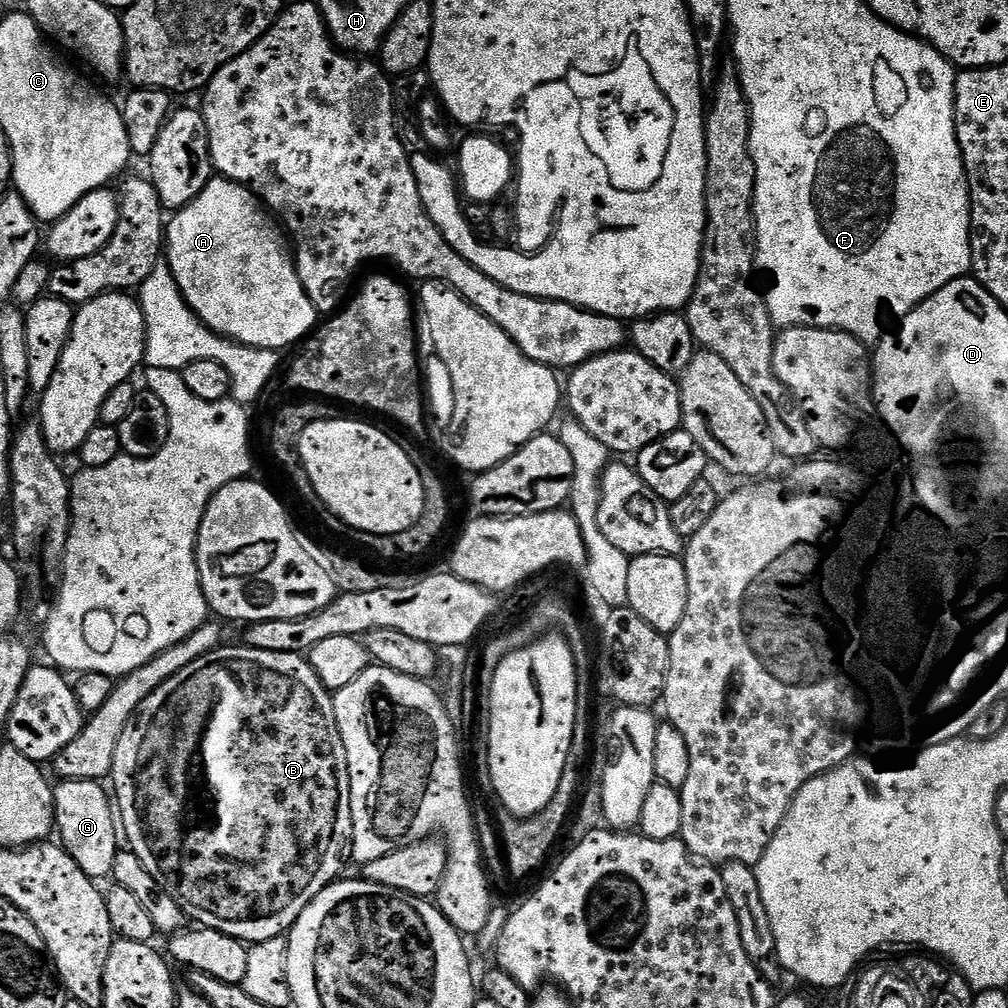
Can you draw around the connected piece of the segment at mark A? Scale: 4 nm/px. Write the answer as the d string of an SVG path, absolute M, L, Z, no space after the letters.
M213 175L202 194L173 216L166 224L166 263L184 301L211 332L253 350L299 345L317 327L318 313L296 272L289 245L251 188Z

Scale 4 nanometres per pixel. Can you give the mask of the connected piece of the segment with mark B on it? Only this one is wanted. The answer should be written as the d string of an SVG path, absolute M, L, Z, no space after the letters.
M221 646L198 658L198 662L190 662L186 670L178 670L178 674L162 682L154 694L146 697L134 719L126 726L122 738L118 738L110 784L114 789L114 804L118 809L123 839L124 836L128 839L127 847L138 854L138 862L146 866L154 882L174 898L189 921L196 920L192 922L230 934L251 946L284 936L309 902L343 873L340 871L344 868L344 856L346 860L352 846L350 774L346 746L342 746L342 734L332 705L333 693L320 681L318 674L314 674L307 659L299 652L228 647Z

